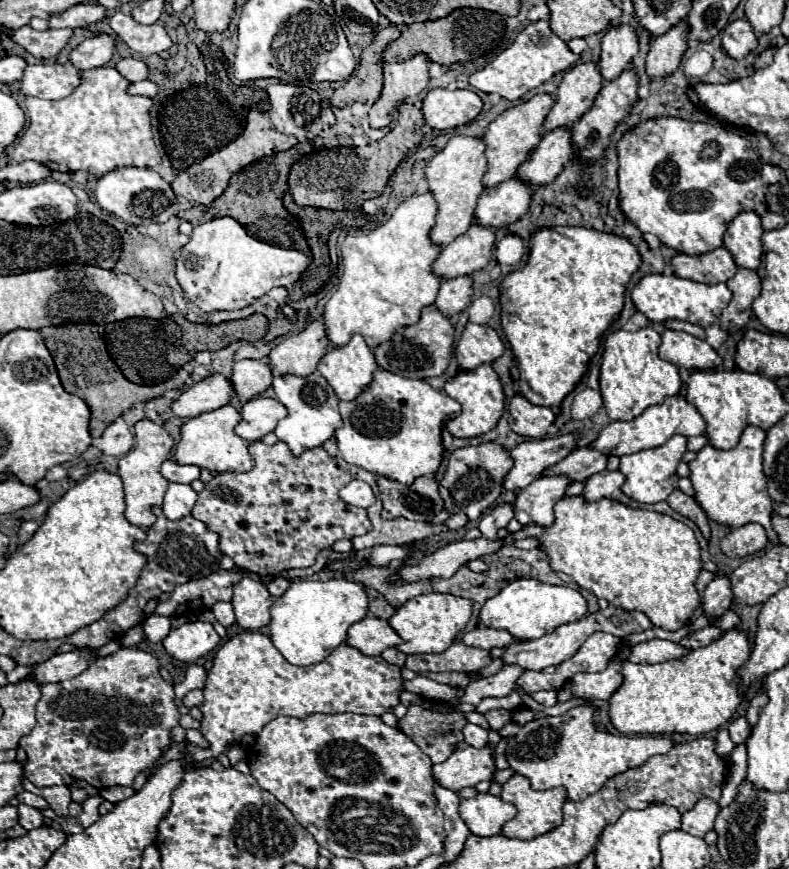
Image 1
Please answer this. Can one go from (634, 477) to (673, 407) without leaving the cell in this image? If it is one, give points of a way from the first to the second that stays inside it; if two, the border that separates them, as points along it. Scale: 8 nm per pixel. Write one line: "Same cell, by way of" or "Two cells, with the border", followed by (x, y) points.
Two cells, with the border (621, 458), (623, 455), (637, 453), (637, 451), (644, 451), (645, 449), (654, 449), (655, 447), (660, 447), (675, 435), (684, 435), (688, 438)

